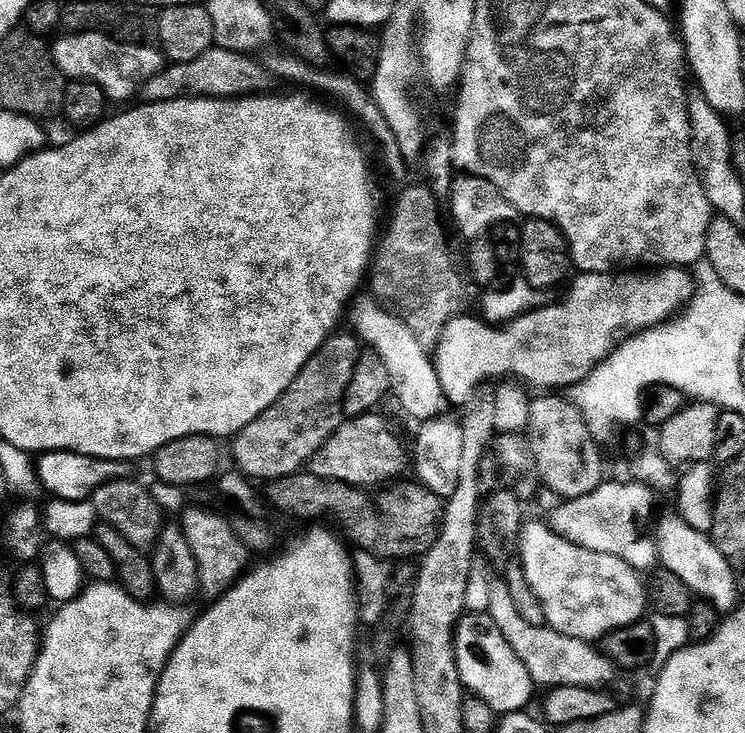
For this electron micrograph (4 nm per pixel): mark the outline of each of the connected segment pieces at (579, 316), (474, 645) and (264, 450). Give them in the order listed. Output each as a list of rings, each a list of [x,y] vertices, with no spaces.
[[[661,268],[577,275],[568,297],[561,304],[550,308],[540,306],[515,320],[502,323],[498,326],[498,334],[496,326],[481,322],[480,358],[476,372],[490,378],[515,378],[525,385],[533,384],[540,388],[536,390],[550,390],[550,382],[552,390],[576,385],[612,352],[615,345],[610,330],[616,330],[620,320],[624,320],[624,324],[634,320],[640,333],[669,321],[679,311],[680,303],[683,305],[690,301],[694,283],[688,274],[682,268]]]
[[[488,614],[463,615],[457,623],[454,634],[454,652],[460,683],[471,695],[476,694],[488,707],[502,716],[527,709],[533,692],[536,692],[536,685],[529,676],[529,672],[518,659],[514,646],[507,637],[505,640],[503,634],[505,633],[501,627],[497,626],[496,621]]]
[[[333,334],[329,336],[328,341],[309,360],[307,366],[298,374],[298,378],[294,383],[280,395],[278,402],[269,405],[261,416],[254,418],[254,422],[250,422],[250,426],[246,426],[241,432],[236,433],[231,441],[231,444],[233,443],[232,456],[236,459],[235,467],[244,476],[256,482],[257,480],[271,482],[281,480],[284,476],[293,476],[295,472],[301,471],[307,465],[304,463],[308,459],[309,463],[317,455],[317,452],[324,447],[324,443],[339,430],[344,416],[345,389],[348,387],[349,379],[353,375],[353,362],[359,361],[362,356],[362,353],[360,353],[362,344],[356,336],[352,334],[340,335]]]

